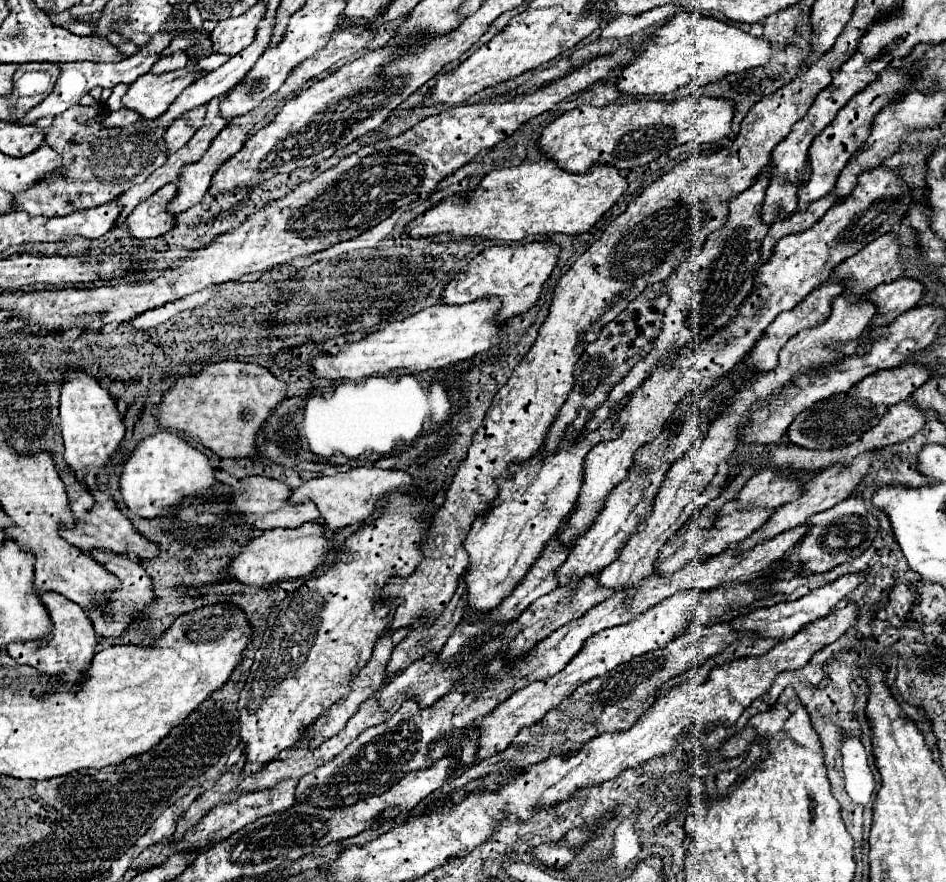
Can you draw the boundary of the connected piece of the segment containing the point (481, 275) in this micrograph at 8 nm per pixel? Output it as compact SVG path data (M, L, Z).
M531 242L519 246L489 246L481 254L477 254L441 290L441 302L467 304L479 298L495 296L501 300L501 310L497 312L497 318L511 320L513 316L527 312L539 300L541 288L557 264L557 254L559 254L559 246L543 244L543 242Z

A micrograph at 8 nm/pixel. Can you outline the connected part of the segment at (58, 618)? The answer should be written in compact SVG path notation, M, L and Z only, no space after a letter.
M43 592L41 602L47 608L49 618L53 622L53 632L45 642L45 646L39 646L39 642L11 642L7 646L7 652L19 664L33 666L49 676L63 672L65 682L79 682L83 676L83 670L89 666L97 648L97 634L93 630L93 624L89 622L89 616L85 614L85 610L75 602L67 600L63 594Z

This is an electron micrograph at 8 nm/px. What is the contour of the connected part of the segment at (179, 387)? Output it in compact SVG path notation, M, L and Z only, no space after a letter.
M223 360L177 380L163 394L155 418L161 428L185 432L223 458L249 458L255 454L257 430L283 396L285 384L267 368Z

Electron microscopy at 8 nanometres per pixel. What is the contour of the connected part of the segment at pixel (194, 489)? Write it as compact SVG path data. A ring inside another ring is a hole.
M157 432L145 440L141 440L135 450L129 454L127 462L123 464L119 488L125 506L143 518L161 516L161 510L169 510L169 516L175 514L175 522L185 526L213 526L219 522L217 514L205 510L205 504L191 502L201 490L209 490L215 486L213 468L209 466L207 456L199 450L191 448L181 436L173 432Z

